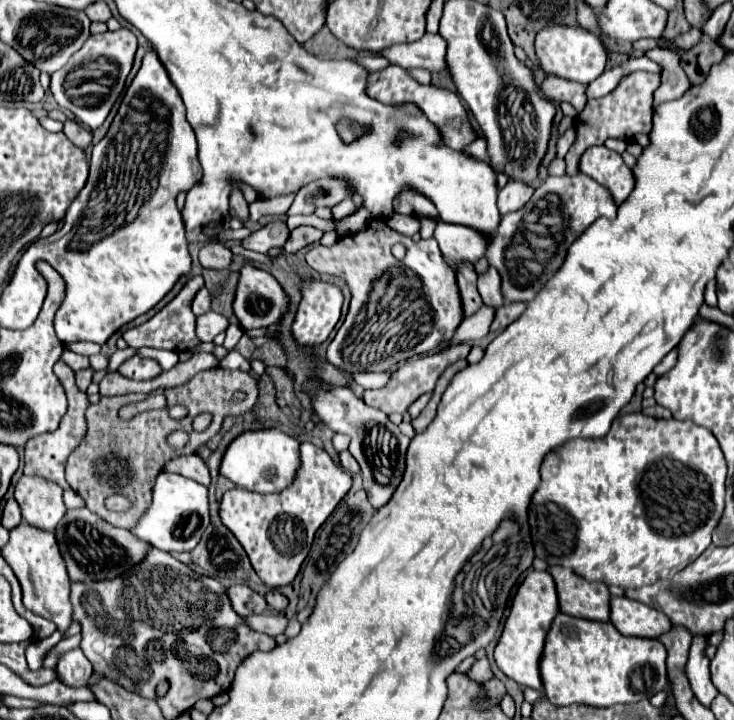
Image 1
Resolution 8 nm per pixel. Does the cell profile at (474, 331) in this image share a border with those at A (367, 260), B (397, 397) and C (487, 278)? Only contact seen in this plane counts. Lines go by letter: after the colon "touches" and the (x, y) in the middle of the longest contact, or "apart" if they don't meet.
A: touches (455, 331)
B: touches (460, 342)
C: touches (489, 305)

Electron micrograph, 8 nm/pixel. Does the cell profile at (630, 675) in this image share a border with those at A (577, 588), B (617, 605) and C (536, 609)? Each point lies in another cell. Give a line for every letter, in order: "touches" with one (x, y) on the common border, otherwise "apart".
A: touches (584, 618)
B: touches (629, 635)
C: touches (544, 650)

